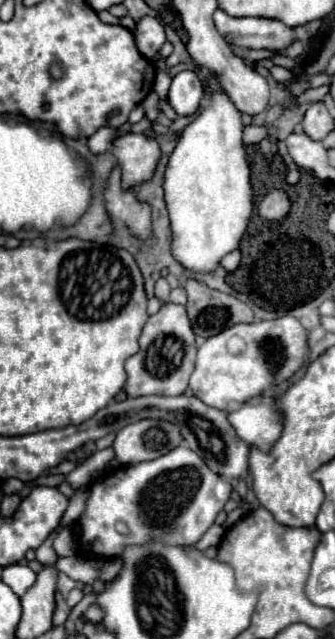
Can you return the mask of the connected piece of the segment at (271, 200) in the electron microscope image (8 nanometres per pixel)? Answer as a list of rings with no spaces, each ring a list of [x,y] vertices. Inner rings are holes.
[[[272,190],[264,196],[264,200],[258,206],[258,214],[268,220],[268,222],[278,222],[282,220],[290,210],[290,200],[286,198],[284,192],[280,190]]]

